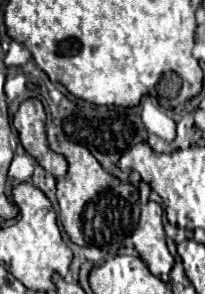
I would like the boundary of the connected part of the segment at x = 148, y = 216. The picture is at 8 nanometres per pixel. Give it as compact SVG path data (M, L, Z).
M156 202L144 204L137 227L132 233L135 249L154 276L168 274L174 266L174 258L166 248L162 212L162 206Z

